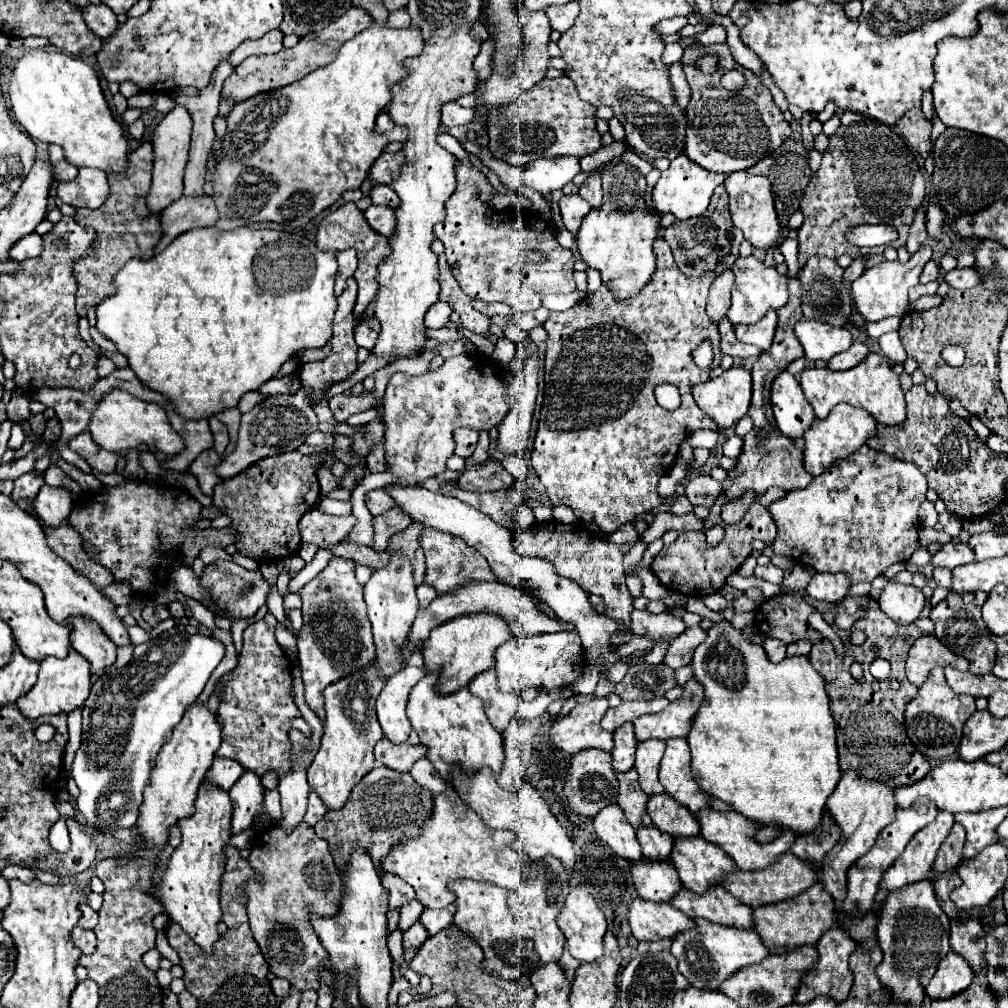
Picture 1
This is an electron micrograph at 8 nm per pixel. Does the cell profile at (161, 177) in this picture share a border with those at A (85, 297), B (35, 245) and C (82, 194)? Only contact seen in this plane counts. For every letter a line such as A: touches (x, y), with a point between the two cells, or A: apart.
A: touches (151, 179)
B: apart
C: apart

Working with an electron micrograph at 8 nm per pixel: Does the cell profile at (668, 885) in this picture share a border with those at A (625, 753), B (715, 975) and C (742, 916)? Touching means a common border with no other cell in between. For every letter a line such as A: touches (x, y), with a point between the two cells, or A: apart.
A: apart
B: apart
C: touches (676, 894)

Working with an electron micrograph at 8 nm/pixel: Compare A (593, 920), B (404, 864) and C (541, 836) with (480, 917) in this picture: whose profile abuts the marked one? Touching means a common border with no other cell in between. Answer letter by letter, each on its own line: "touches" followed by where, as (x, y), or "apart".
A: touches (557, 915)
B: touches (474, 880)
C: touches (561, 864)

